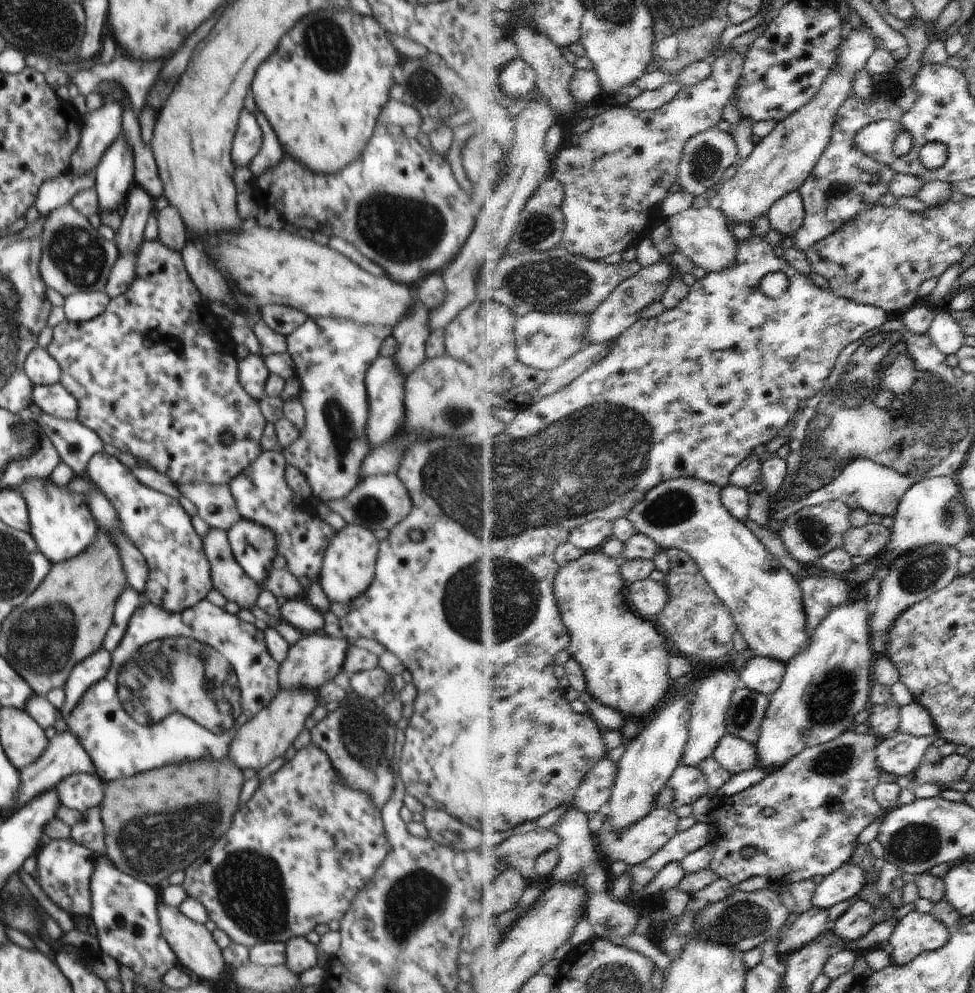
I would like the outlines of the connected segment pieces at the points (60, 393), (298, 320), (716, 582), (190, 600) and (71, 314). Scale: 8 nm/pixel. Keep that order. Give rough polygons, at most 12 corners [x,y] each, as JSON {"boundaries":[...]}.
{"boundaries":[[[59,383],[34,386],[32,403],[63,420],[78,417],[77,401]],[[285,305],[260,308],[261,321],[286,337],[307,320]],[[660,484],[628,518],[690,554],[756,655],[812,638],[801,581],[724,488]],[[118,458],[82,476],[144,556],[142,593],[178,613],[213,589],[201,537],[179,500]],[[104,291],[64,297],[69,322],[93,320],[110,298]]]}

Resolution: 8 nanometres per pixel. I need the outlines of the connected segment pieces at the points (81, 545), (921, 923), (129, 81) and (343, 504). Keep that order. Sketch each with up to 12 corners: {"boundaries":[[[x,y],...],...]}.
{"boundaries":[[[48,479],[20,485],[31,536],[52,564],[71,560],[99,529],[83,494]],[[915,911],[890,941],[895,965],[906,967],[952,938],[931,913]],[[116,56],[72,74],[85,97],[103,81],[127,93],[139,118],[164,60]],[[396,473],[321,501],[347,524],[390,531],[413,506]]]}

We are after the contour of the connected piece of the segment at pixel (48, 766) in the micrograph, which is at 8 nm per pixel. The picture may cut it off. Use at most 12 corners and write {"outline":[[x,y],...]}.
{"outline":[[68,728],[20,769],[15,810],[68,776],[95,771]]}

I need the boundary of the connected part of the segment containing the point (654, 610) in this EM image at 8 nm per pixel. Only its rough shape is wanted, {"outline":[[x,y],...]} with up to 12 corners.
{"outline":[[653,579],[630,585],[631,605],[642,616],[662,614],[671,600]]}

